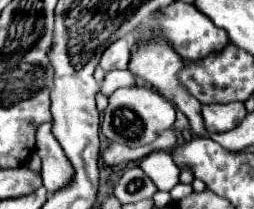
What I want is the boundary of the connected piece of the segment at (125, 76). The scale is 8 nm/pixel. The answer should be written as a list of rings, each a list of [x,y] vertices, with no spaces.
[[[110,71],[104,81],[102,81],[102,87],[100,87],[100,93],[110,97],[116,89],[122,89],[122,87],[132,87],[136,85],[136,77],[130,73],[130,71]]]

